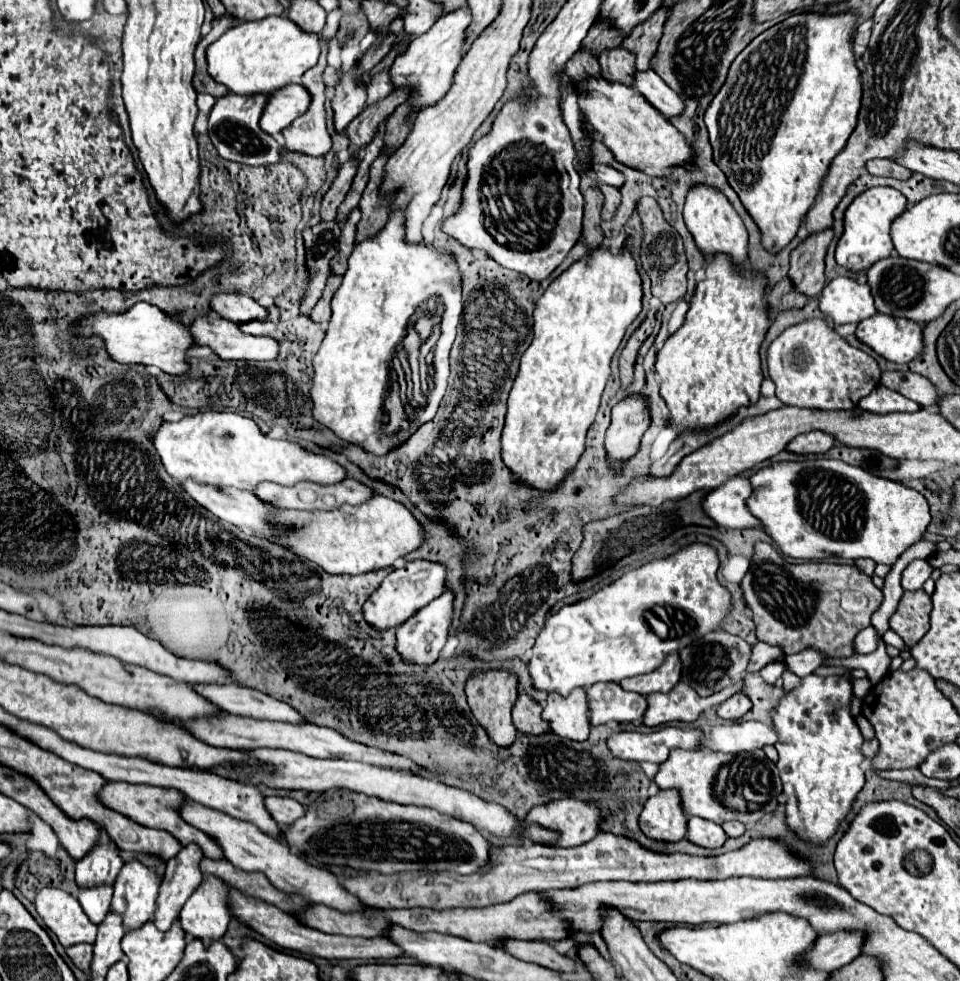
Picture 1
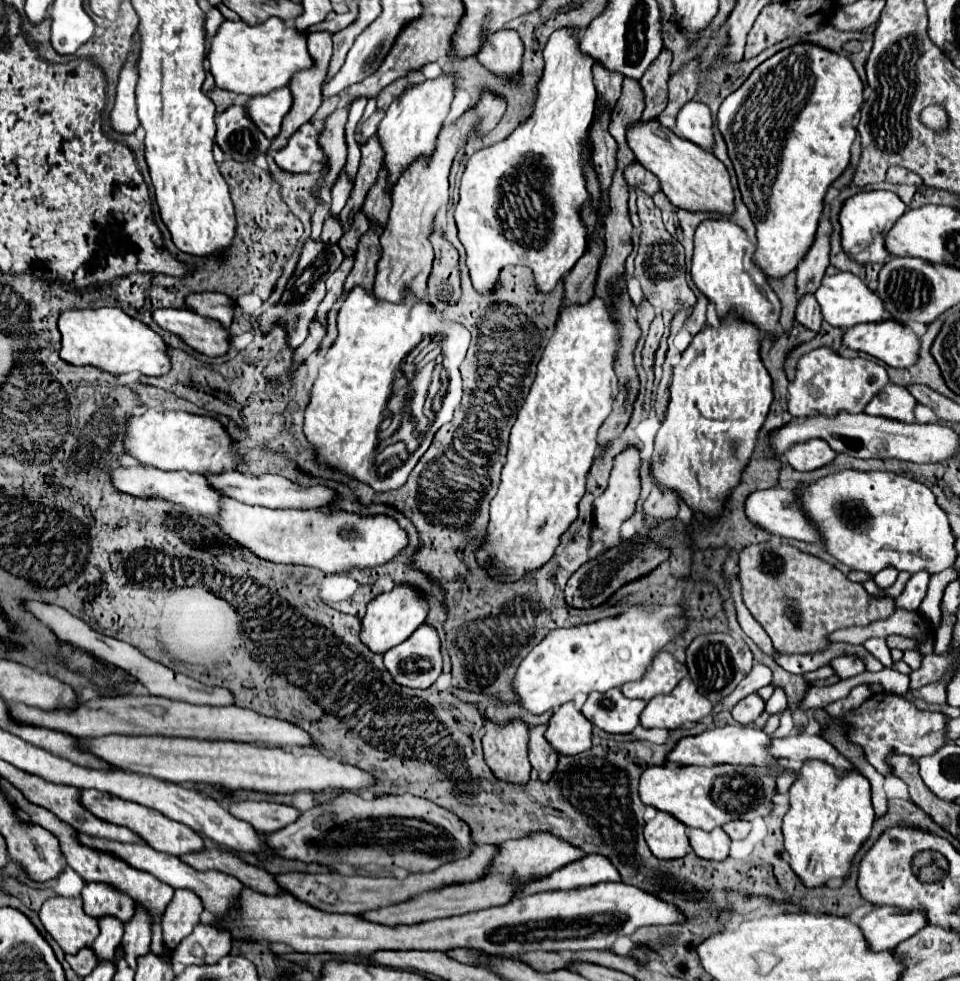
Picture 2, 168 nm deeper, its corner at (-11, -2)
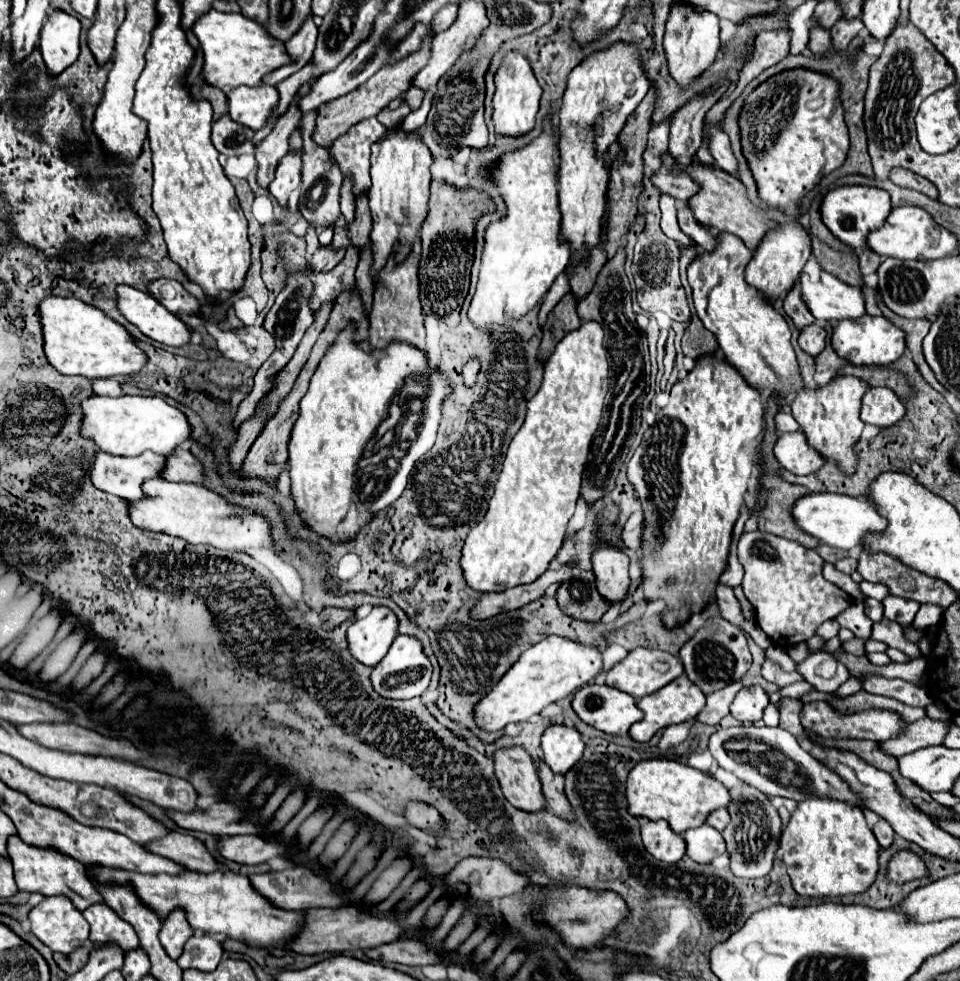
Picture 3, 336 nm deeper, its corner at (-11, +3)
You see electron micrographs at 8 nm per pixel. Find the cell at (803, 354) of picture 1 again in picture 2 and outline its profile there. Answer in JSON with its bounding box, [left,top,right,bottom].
[788,348,888,418]

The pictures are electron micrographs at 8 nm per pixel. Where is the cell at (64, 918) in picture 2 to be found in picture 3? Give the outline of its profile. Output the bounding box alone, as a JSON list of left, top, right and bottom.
[30,897,88,953]

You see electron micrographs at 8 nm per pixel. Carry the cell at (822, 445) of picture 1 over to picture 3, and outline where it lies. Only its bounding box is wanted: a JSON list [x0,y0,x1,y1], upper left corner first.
[774,431,826,475]

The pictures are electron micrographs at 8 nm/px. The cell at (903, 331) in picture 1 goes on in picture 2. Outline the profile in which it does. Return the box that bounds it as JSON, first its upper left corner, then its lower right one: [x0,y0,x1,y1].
[842,320,920,368]

